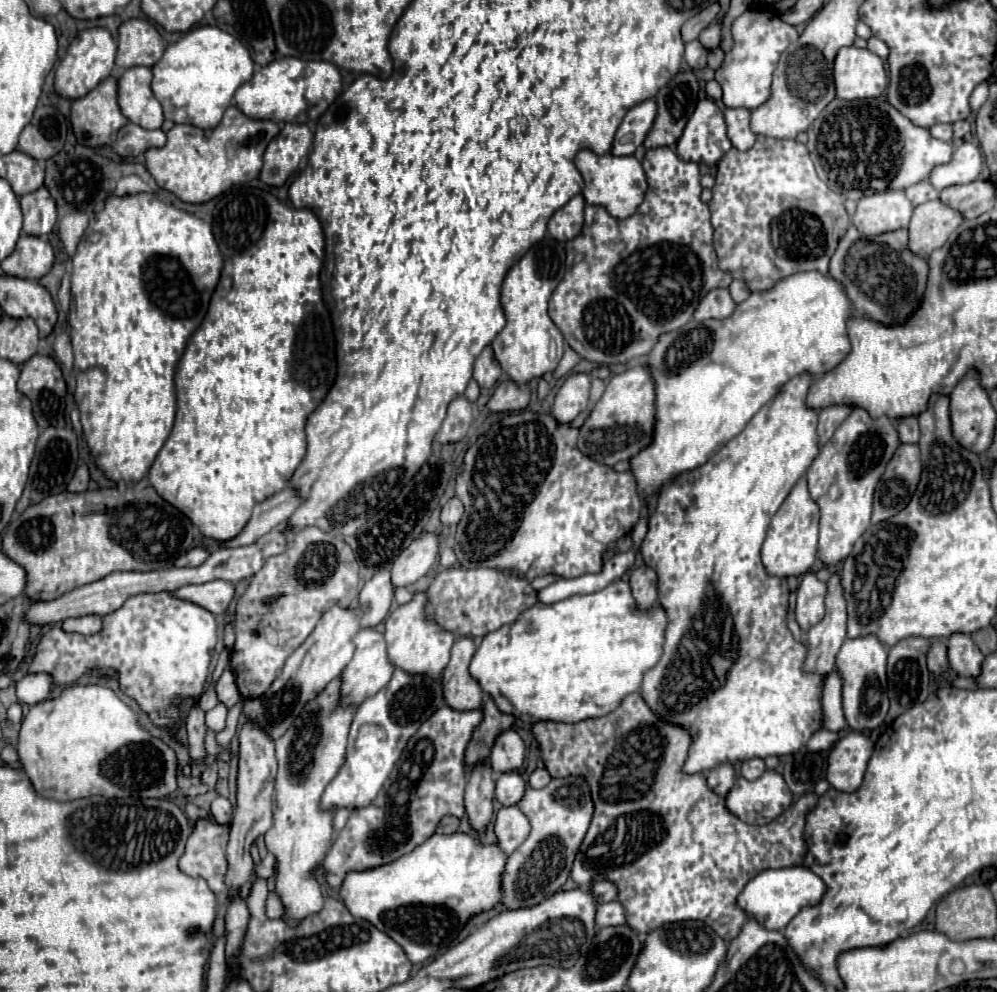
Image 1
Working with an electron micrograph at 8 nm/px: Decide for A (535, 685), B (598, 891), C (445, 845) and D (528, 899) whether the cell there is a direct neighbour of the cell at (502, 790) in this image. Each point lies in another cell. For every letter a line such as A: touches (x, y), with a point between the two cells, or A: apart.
A: apart
B: apart
C: apart
D: touches (522, 795)

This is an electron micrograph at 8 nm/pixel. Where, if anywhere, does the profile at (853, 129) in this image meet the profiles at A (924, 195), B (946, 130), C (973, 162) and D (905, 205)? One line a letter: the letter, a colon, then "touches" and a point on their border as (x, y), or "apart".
A: touches (914, 183)
B: touches (938, 138)
C: touches (942, 163)
D: touches (880, 192)

